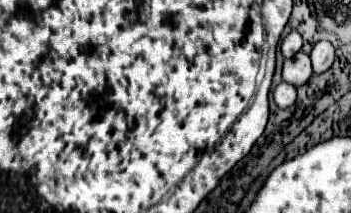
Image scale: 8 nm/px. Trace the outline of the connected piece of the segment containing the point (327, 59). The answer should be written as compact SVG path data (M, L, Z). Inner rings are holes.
M323 40L323 42L317 42L311 50L311 62L313 62L313 72L315 74L321 74L325 70L331 68L335 60L335 50L333 50L333 44Z

